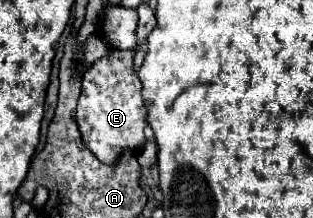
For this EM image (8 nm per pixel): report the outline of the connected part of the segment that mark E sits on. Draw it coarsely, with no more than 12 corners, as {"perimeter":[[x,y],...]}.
{"perimeter":[[113,49],[83,75],[77,125],[113,165],[145,143],[133,53]]}

